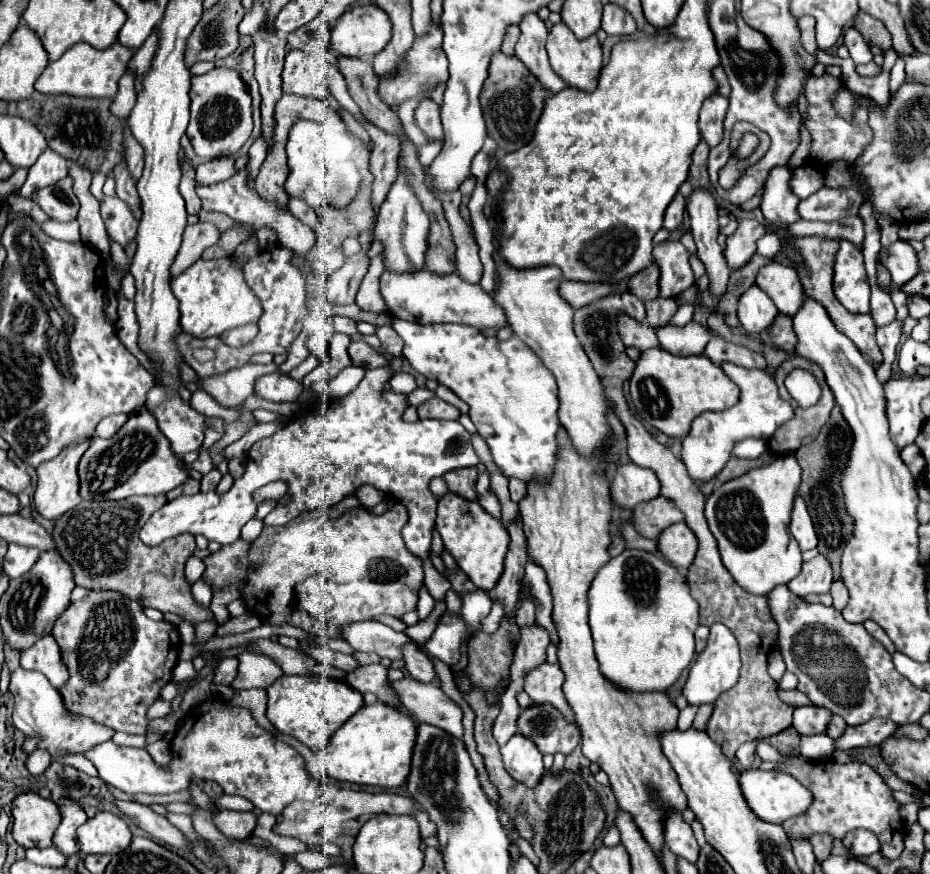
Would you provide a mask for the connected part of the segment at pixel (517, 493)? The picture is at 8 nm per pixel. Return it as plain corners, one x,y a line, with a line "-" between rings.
509,478
509,492
511,492
511,500
513,502
519,502
525,496
525,490
527,490
527,486
521,480

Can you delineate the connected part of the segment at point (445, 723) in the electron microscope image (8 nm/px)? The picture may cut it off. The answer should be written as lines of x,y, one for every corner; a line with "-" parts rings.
403,678
393,682
403,706
417,716
419,722
439,726
455,738
463,736
463,710
453,702
437,682
423,684
413,678

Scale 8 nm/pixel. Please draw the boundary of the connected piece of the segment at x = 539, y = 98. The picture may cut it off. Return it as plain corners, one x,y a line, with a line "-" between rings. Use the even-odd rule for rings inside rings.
497,54
491,58
489,76
481,90
481,106
483,106
483,118
487,124
489,136
497,142
499,154
515,152
519,146
525,146
531,142
535,134
535,124
541,116
543,102
545,102
547,90
541,88
541,84
531,76
531,72
513,56

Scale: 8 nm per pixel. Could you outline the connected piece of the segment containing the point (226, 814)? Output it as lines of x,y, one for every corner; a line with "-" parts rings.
221,810
213,816
215,826
231,838
249,838
257,826
257,816
253,812

